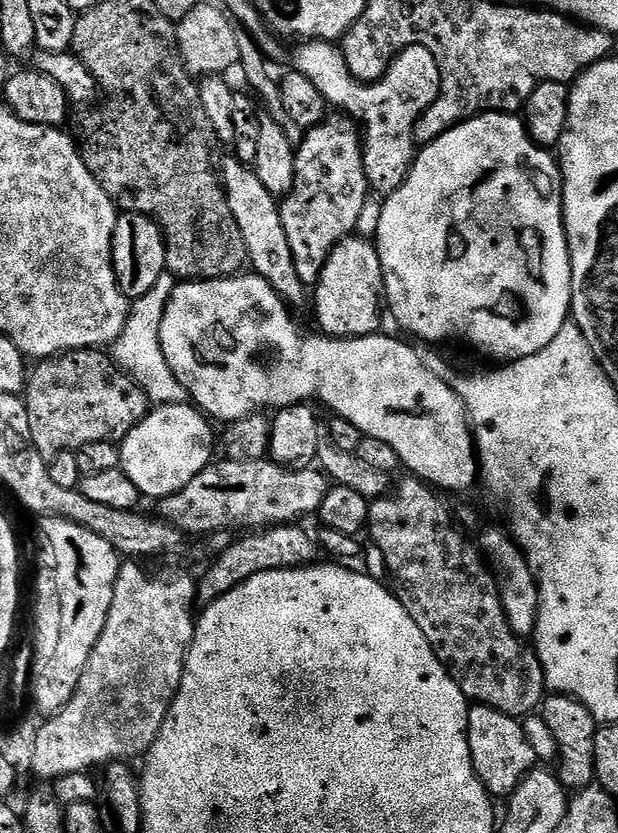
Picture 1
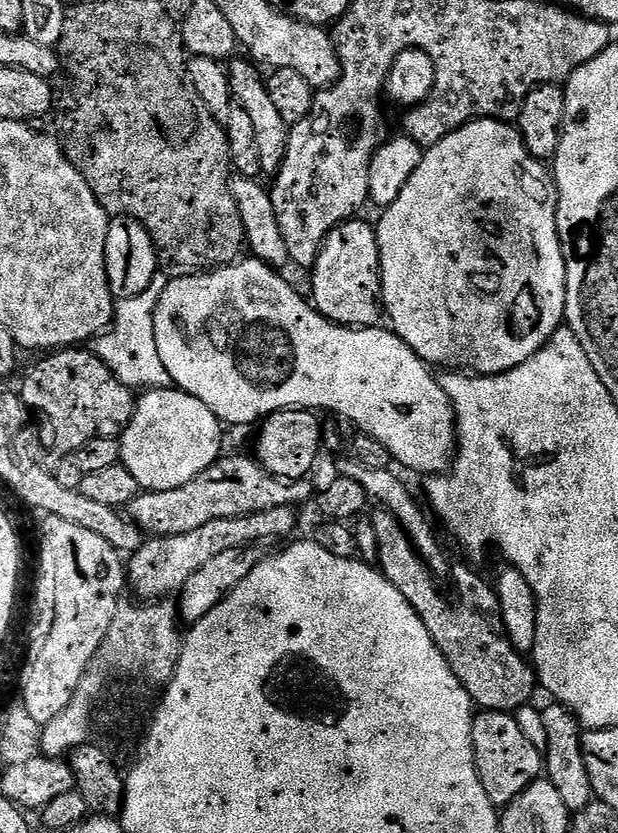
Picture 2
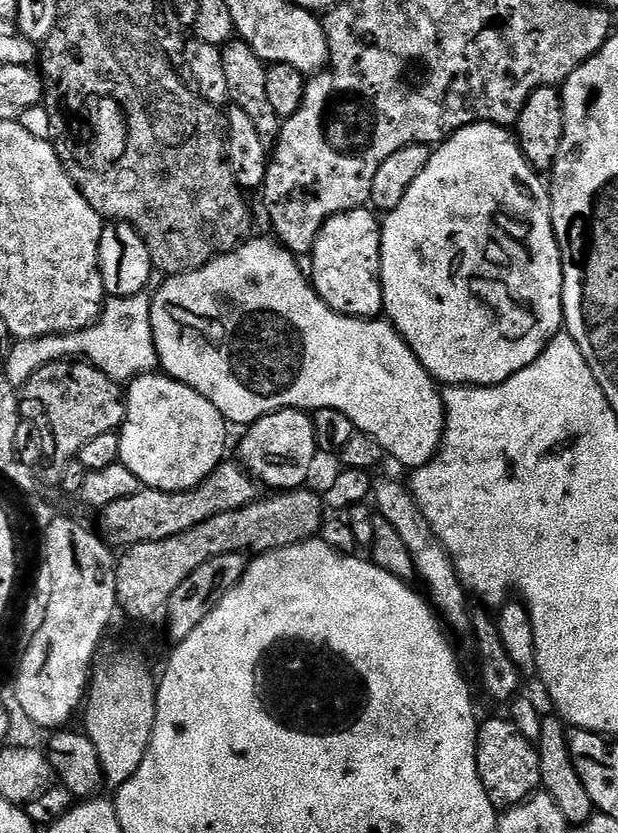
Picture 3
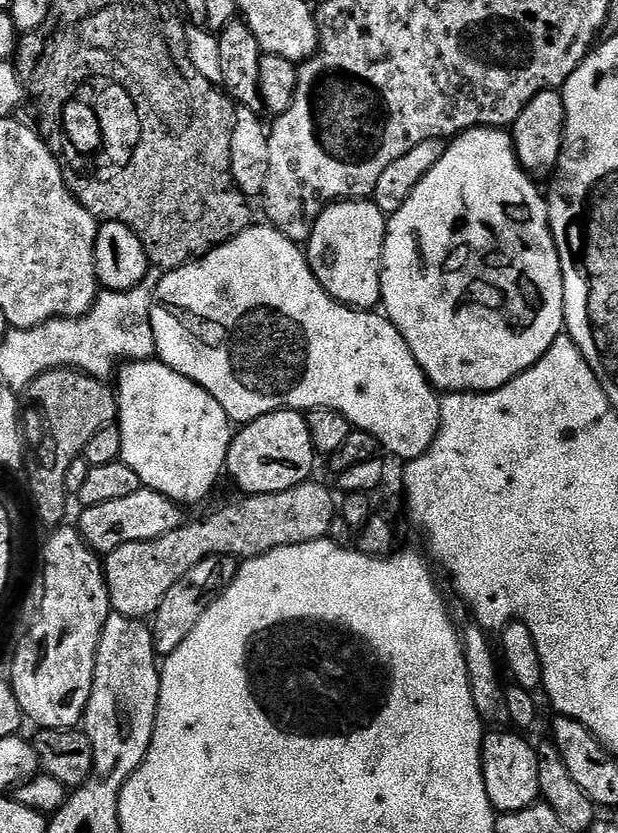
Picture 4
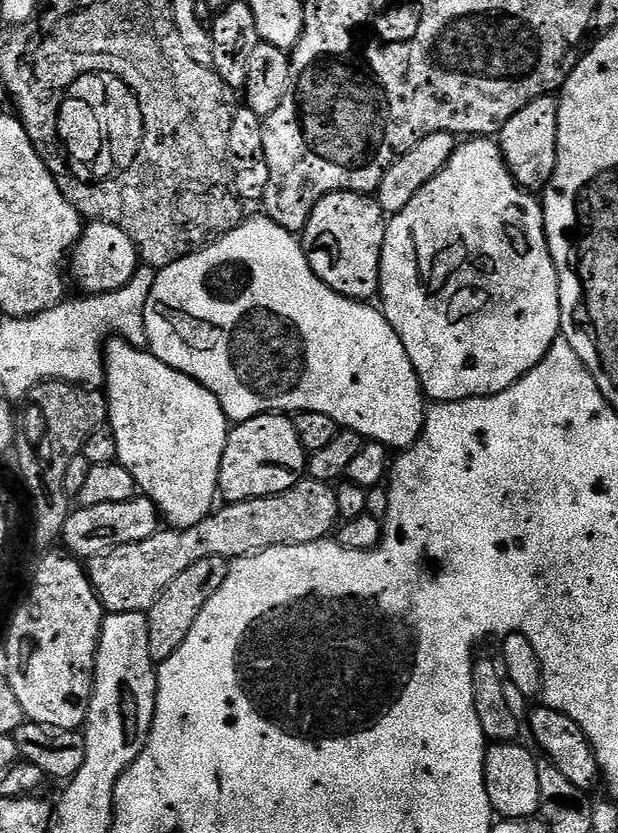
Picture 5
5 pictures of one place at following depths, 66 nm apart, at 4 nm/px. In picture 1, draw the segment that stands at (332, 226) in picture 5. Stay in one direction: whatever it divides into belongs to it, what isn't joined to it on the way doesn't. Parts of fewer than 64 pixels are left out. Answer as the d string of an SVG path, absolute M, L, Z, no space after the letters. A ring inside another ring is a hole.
M359 235L345 237L326 258L326 266L320 275L320 281L314 285L316 292L316 320L320 323L319 331L337 340L352 340L355 336L374 336L381 331L380 311L386 308L384 294L384 275L382 262L376 252L376 245L371 239L359 240Z

